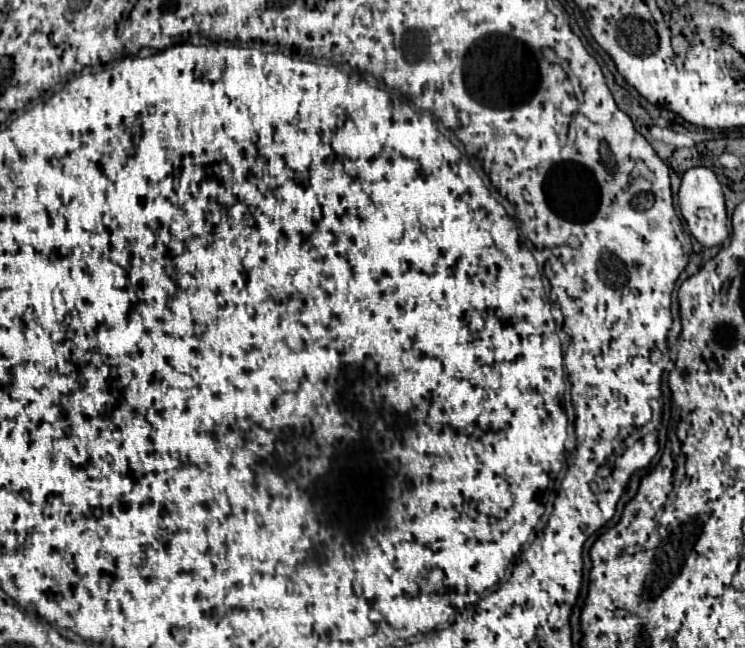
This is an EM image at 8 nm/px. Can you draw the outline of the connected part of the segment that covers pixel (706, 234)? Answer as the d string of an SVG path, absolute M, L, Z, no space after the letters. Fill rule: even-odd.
M692 167L684 173L682 185L678 191L678 205L680 213L692 233L692 237L704 245L704 247L714 247L722 245L728 237L728 225L726 225L726 205L724 205L724 195L720 181L716 179L714 171L708 167Z

